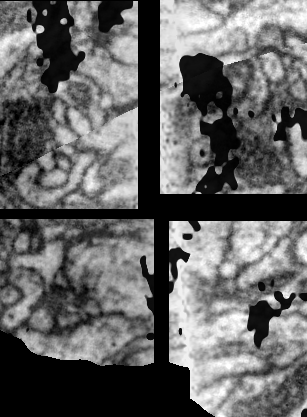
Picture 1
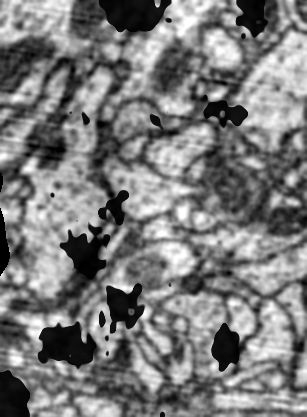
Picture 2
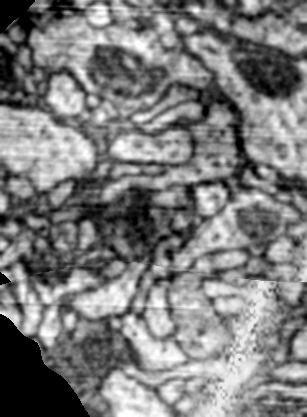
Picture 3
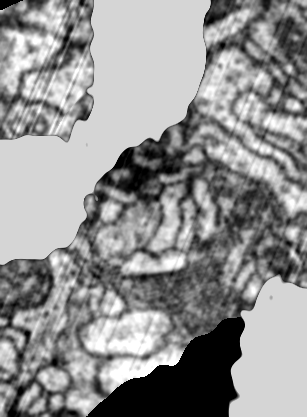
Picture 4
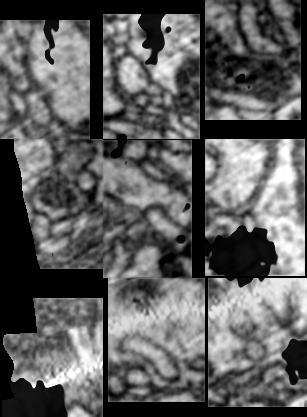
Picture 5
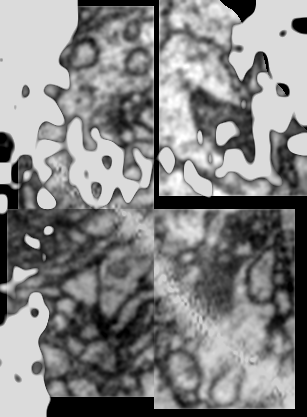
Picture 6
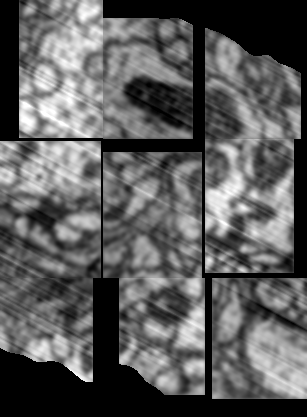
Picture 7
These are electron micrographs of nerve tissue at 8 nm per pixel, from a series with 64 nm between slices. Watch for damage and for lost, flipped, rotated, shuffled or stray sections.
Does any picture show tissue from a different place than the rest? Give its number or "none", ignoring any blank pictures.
none

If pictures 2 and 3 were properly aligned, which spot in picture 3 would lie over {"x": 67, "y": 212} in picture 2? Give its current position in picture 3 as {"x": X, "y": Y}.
{"x": 285, "y": 130}

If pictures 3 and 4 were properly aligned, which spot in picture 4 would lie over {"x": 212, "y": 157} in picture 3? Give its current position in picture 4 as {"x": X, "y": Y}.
{"x": 217, "y": 100}

